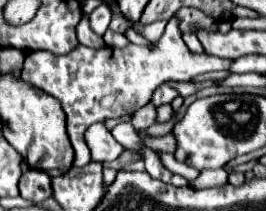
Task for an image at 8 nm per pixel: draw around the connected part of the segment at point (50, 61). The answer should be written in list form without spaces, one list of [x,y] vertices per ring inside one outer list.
[[[172,16],[170,24],[164,30],[164,36],[152,46],[134,46],[126,48],[88,48],[76,46],[64,56],[52,56],[52,52],[32,52],[24,60],[22,80],[40,88],[46,94],[52,94],[66,114],[68,138],[74,146],[76,158],[74,166],[84,166],[90,162],[90,150],[84,142],[84,132],[90,124],[102,122],[104,118],[120,118],[124,114],[134,114],[140,106],[152,100],[152,92],[166,80],[192,80],[198,74],[210,70],[228,70],[232,60],[216,58],[206,54],[194,54],[182,40],[180,20]]]

